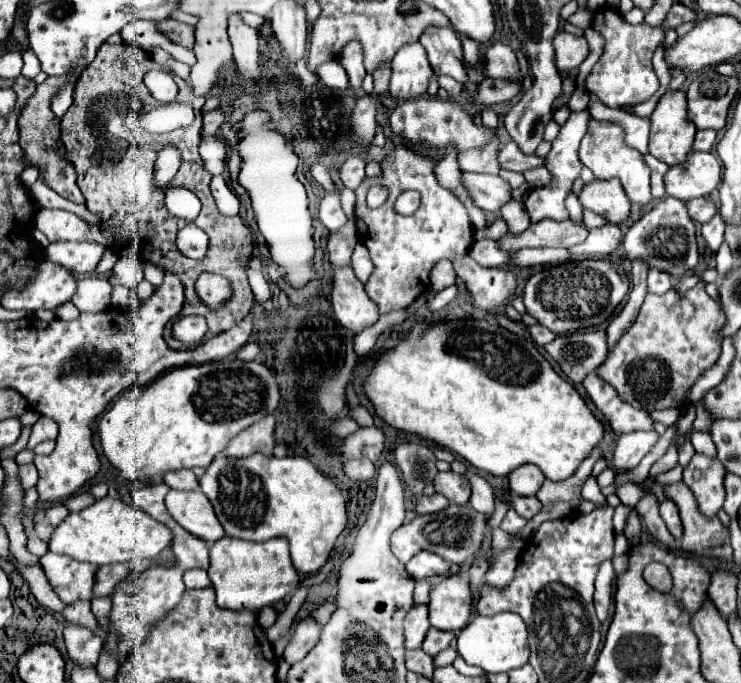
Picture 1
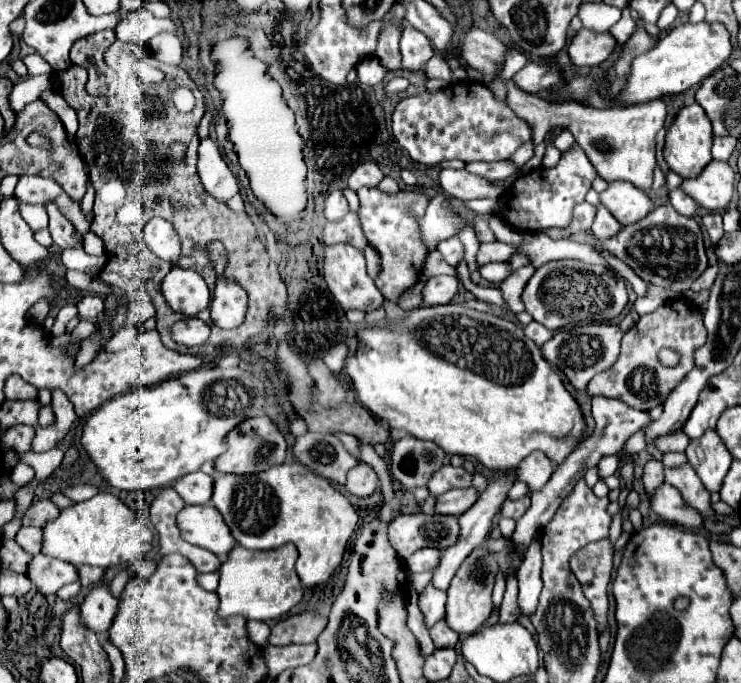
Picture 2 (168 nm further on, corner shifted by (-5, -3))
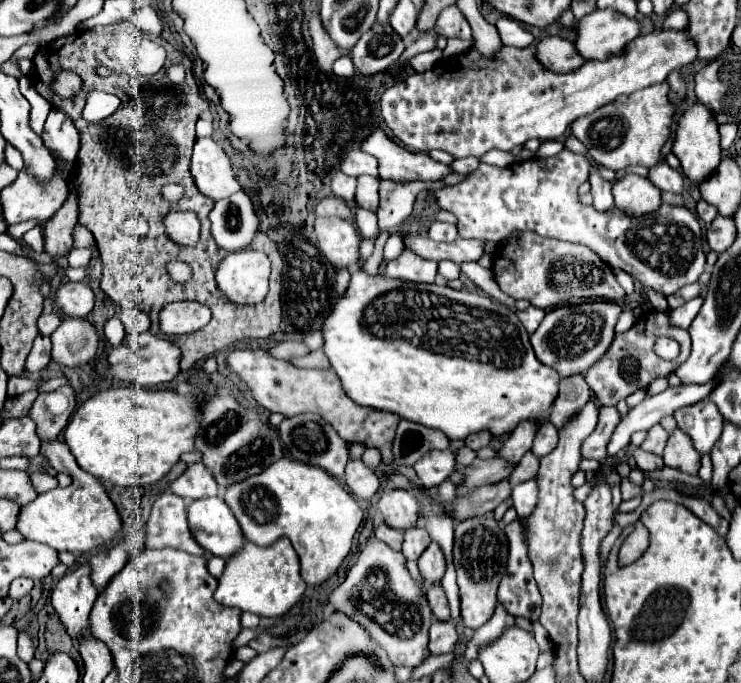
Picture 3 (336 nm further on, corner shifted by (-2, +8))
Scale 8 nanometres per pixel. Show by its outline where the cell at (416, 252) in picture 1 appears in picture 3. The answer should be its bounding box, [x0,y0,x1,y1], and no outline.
[356,175,378,213]

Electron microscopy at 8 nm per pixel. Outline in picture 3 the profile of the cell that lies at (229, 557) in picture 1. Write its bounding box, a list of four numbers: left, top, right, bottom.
[214,537,306,617]

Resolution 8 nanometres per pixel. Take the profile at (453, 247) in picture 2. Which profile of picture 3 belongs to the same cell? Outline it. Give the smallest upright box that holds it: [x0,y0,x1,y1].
[428,221,458,243]

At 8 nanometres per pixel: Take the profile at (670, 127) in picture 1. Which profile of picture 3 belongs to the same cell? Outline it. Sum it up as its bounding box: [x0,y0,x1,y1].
[672,103,722,183]

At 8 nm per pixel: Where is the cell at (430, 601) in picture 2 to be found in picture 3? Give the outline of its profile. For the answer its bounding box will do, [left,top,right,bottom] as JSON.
[418,543,446,585]

